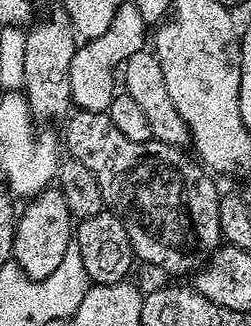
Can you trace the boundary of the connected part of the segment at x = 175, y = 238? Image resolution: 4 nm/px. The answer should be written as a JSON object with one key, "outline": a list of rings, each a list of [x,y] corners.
{"outline":[[[80,110],[74,112],[65,123],[63,145],[64,148],[65,145],[69,148],[68,156],[83,163],[83,167],[89,168],[91,175],[99,179],[99,191],[103,191],[105,209],[114,213],[123,223],[123,227],[127,227],[133,256],[138,262],[146,261],[147,264],[154,265],[165,273],[192,275],[212,258],[216,249],[221,248],[223,244],[219,227],[221,197],[219,192],[217,193],[216,183],[212,181],[214,178],[192,156],[189,158],[178,146],[164,145],[162,141],[131,143],[131,139],[125,138],[115,128],[115,123],[111,123],[108,112]]]}

